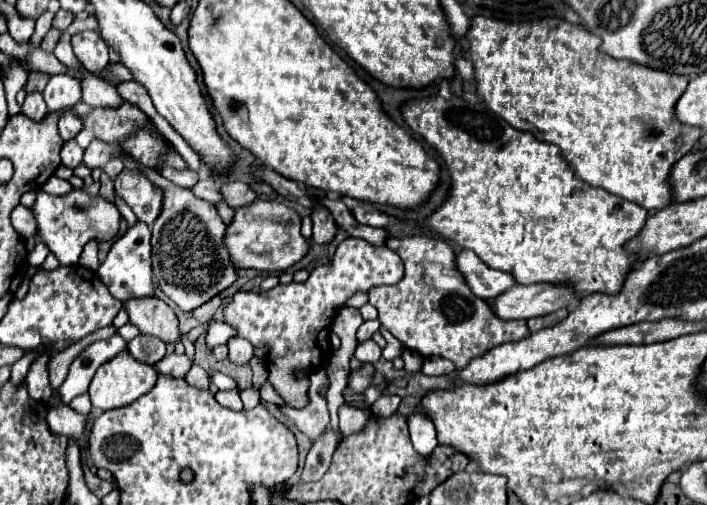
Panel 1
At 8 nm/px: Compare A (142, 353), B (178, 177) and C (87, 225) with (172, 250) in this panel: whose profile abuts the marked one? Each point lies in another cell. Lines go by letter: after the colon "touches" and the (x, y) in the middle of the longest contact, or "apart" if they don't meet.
A: apart
B: touches (172, 181)
C: apart

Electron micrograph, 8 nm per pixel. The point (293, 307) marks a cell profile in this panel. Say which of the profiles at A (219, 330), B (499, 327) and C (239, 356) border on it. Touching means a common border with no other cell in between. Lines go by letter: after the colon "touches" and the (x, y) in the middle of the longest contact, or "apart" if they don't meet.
A: touches (229, 325)
B: touches (402, 266)
C: touches (246, 339)

